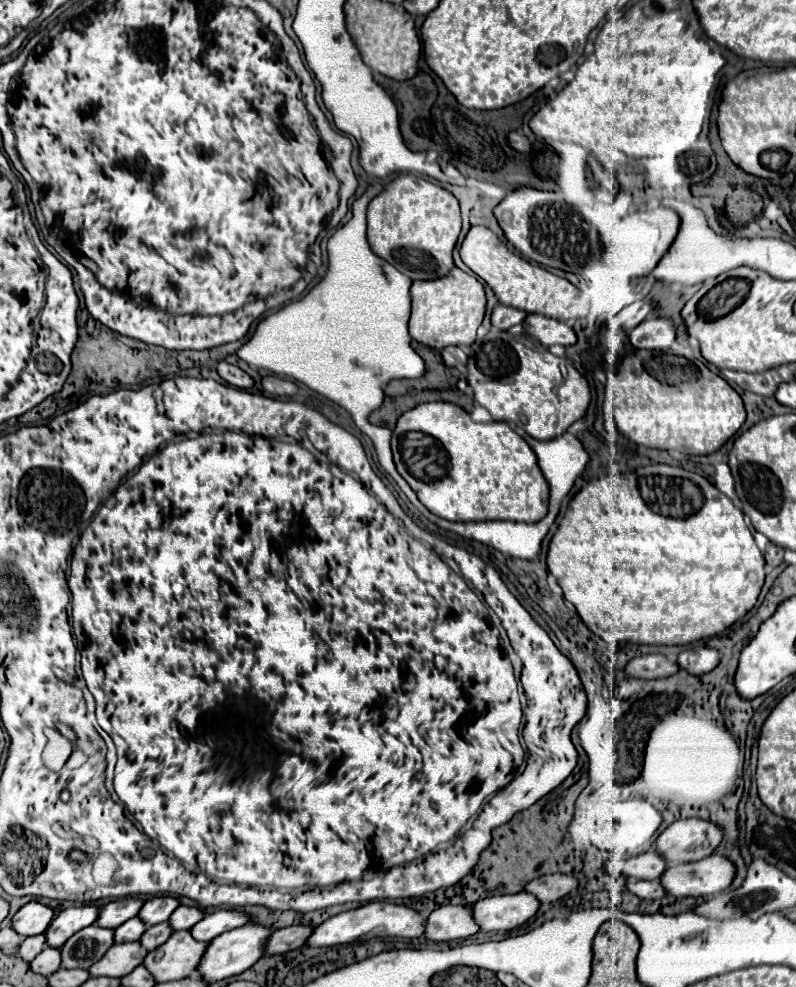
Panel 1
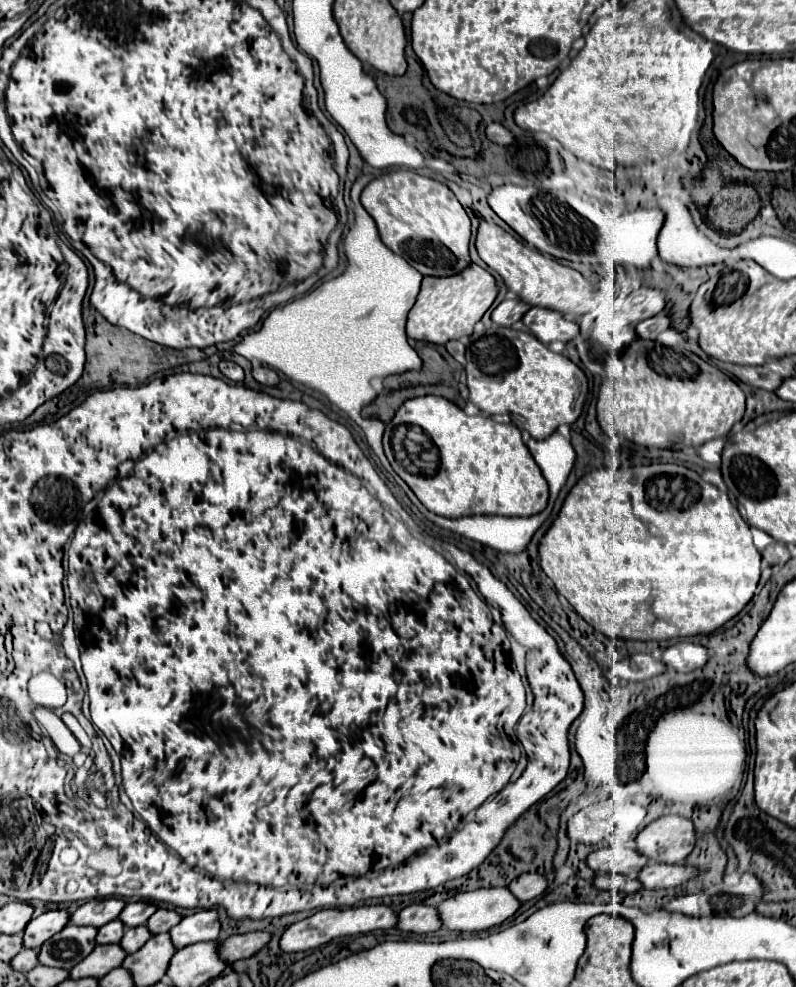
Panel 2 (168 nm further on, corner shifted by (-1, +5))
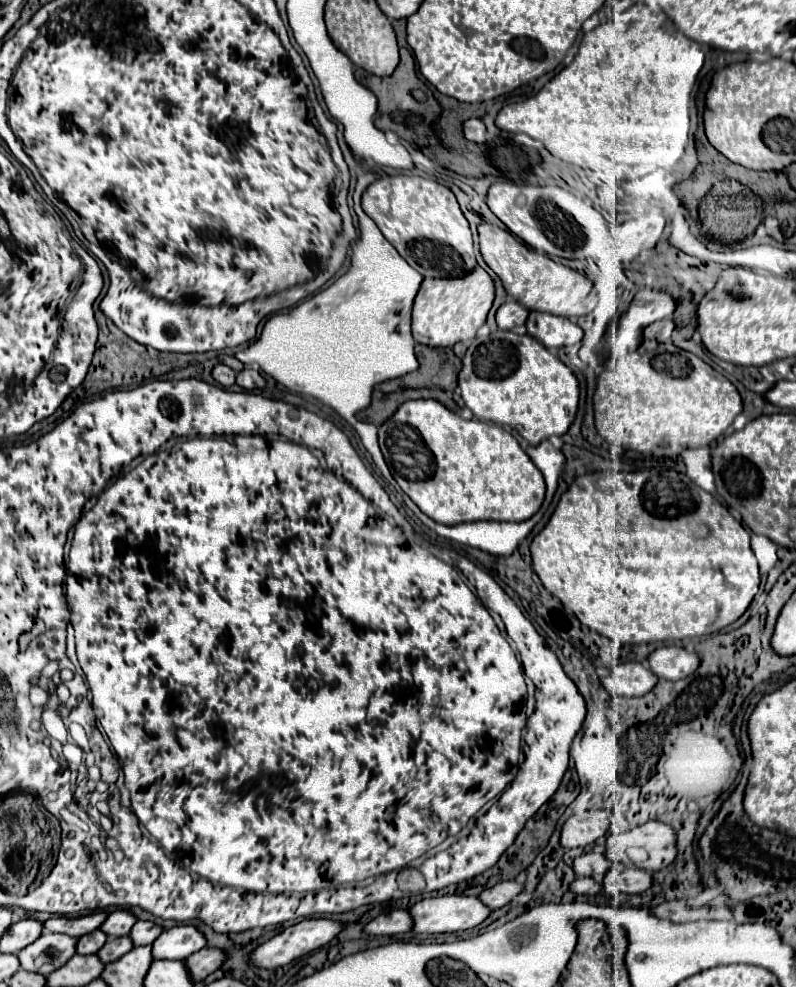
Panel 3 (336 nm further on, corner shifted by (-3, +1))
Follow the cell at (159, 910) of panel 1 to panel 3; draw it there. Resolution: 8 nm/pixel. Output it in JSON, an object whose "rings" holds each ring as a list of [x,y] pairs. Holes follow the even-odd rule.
{"rings":[[[113,911],[107,915],[105,923],[99,927],[109,937],[123,937],[133,927],[137,919],[129,911]]]}

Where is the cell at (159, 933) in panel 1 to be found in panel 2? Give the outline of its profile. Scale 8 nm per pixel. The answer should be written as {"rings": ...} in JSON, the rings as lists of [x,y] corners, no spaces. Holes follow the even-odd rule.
{"rings":[[[139,925],[139,927],[131,927],[125,929],[125,935],[121,939],[121,947],[125,947],[125,951],[135,953],[137,949],[141,949],[149,939],[151,939],[151,931],[147,929],[147,925]]]}

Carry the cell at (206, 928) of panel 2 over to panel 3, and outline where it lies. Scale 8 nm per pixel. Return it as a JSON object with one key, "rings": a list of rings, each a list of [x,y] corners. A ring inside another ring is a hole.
{"rings":[[[177,925],[159,935],[151,945],[153,959],[187,959],[187,955],[205,947],[205,937],[191,925]]]}

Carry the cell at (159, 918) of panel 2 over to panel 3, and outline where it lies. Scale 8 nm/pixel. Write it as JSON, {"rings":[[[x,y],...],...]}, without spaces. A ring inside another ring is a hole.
{"rings":[[[137,921],[131,931],[129,931],[129,937],[131,937],[131,943],[135,947],[139,945],[151,945],[159,935],[161,935],[161,927],[151,923],[151,921]]]}

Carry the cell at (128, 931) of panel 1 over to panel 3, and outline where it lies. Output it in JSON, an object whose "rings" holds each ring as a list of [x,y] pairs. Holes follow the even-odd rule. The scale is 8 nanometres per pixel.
{"rings":[[[95,929],[79,939],[79,943],[75,945],[75,951],[79,955],[93,955],[95,951],[99,951],[99,947],[103,947],[105,939],[107,939],[107,935],[103,935],[99,929]]]}

